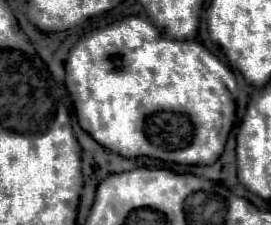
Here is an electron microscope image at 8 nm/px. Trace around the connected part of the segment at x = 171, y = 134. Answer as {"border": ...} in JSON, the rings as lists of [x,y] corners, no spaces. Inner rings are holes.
{"border":[[[127,17],[86,34],[69,51],[65,73],[65,85],[73,99],[81,129],[99,145],[123,157],[153,157],[185,165],[213,165],[221,157],[227,135],[236,121],[236,105],[227,84],[237,82],[230,67],[199,41],[175,41],[163,37],[145,17]]]}

